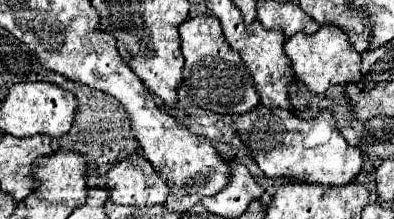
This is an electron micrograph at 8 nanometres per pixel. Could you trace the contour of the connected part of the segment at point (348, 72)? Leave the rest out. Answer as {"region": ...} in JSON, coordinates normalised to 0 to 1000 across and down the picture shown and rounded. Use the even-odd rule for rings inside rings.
{"region":[[[815,114],[810,142],[794,160],[749,151],[744,169],[728,178],[723,242],[739,269],[749,342],[805,434],[825,425],[840,388],[906,379],[916,361],[911,333],[916,251],[896,224],[886,160],[871,132],[855,132],[850,114]]]}

